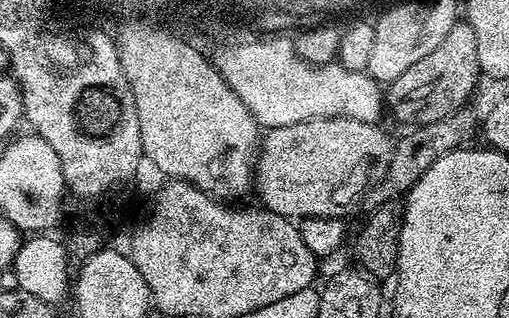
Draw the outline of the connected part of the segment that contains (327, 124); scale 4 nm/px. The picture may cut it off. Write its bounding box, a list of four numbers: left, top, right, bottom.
[254,117,393,221]

